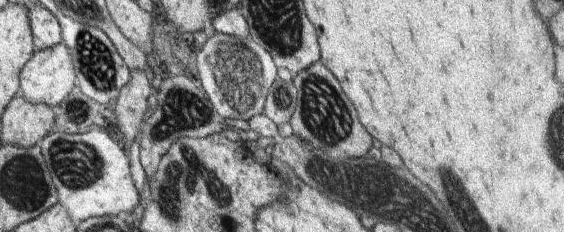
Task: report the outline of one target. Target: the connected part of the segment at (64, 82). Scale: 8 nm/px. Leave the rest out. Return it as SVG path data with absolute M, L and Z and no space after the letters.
M61 42L49 49L34 51L31 59L23 65L19 73L18 95L25 97L29 103L45 103L49 106L57 106L67 99L73 87L76 85L75 67L71 61L71 51L65 43Z

